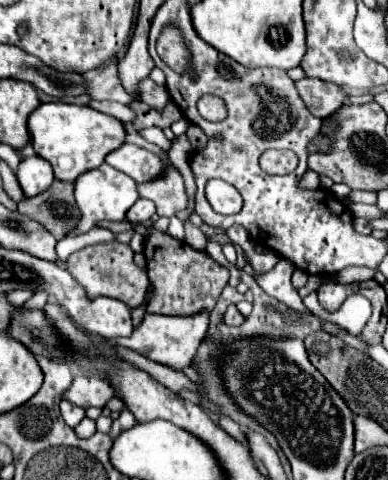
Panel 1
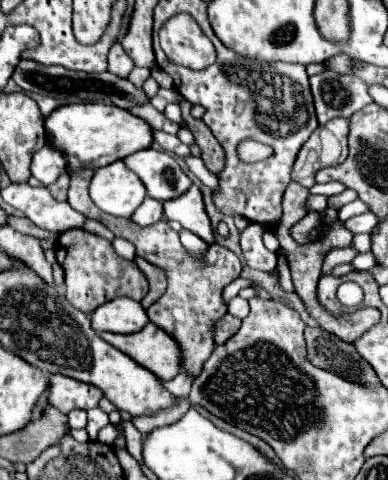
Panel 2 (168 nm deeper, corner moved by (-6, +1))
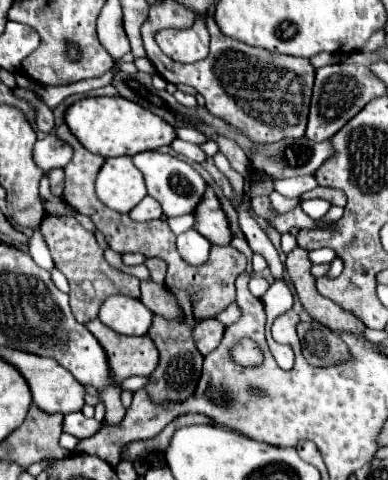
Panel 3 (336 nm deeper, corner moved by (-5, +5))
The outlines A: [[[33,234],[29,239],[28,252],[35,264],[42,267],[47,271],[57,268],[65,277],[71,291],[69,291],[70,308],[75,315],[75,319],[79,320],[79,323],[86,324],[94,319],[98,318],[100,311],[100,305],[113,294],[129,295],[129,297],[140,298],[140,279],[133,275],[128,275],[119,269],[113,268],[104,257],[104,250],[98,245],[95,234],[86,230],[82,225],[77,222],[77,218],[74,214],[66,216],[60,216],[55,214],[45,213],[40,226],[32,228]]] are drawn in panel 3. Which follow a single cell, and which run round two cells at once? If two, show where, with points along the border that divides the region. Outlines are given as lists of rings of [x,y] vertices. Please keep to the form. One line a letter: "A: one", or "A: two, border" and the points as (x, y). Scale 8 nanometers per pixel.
A: two, border (40, 226), (39, 228), (54, 266)

